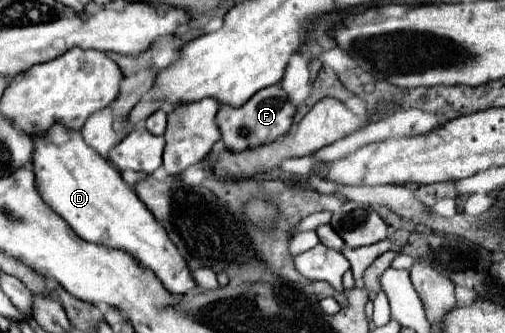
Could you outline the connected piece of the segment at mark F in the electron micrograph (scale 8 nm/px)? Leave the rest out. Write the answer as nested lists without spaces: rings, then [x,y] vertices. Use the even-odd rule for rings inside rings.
[[[270,85],[262,91],[258,91],[254,97],[250,97],[244,105],[232,107],[232,105],[222,105],[216,121],[222,131],[222,141],[224,147],[230,151],[242,151],[246,147],[256,147],[262,143],[270,143],[290,131],[292,117],[296,113],[296,105],[290,101],[282,85]]]

